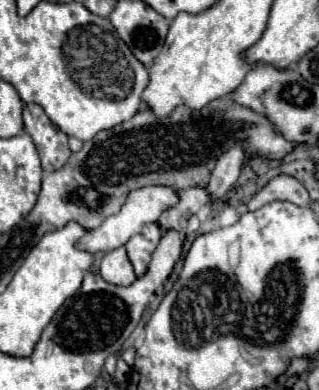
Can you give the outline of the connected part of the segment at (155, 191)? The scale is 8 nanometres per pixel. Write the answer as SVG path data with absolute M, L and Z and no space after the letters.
M149 185L147 189L133 189L127 195L123 209L119 213L107 217L107 221L103 221L103 225L89 229L77 241L77 249L83 249L83 251L95 255L95 253L109 253L117 247L123 247L135 233L139 233L139 229L143 229L145 223L157 223L159 213L163 213L163 209L171 209L171 205L175 205L175 201L179 201L179 193L175 193L173 189L167 189L165 185Z

